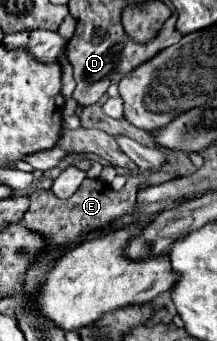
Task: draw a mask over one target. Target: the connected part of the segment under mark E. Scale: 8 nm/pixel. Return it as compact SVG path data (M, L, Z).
M149 171L149 173L135 173L127 177L127 183L121 191L113 191L105 181L99 179L85 179L81 183L81 187L69 197L69 199L59 199L51 189L47 191L33 191L29 195L29 211L25 213L23 221L27 223L27 227L31 227L33 231L51 237L51 249L61 249L63 245L71 245L73 239L77 239L77 235L81 231L95 231L101 229L105 225L109 225L111 221L119 219L121 215L133 213L135 207L135 195L139 191L139 187L143 183L147 185L159 185L165 181L175 179L175 173L165 173L165 171Z

